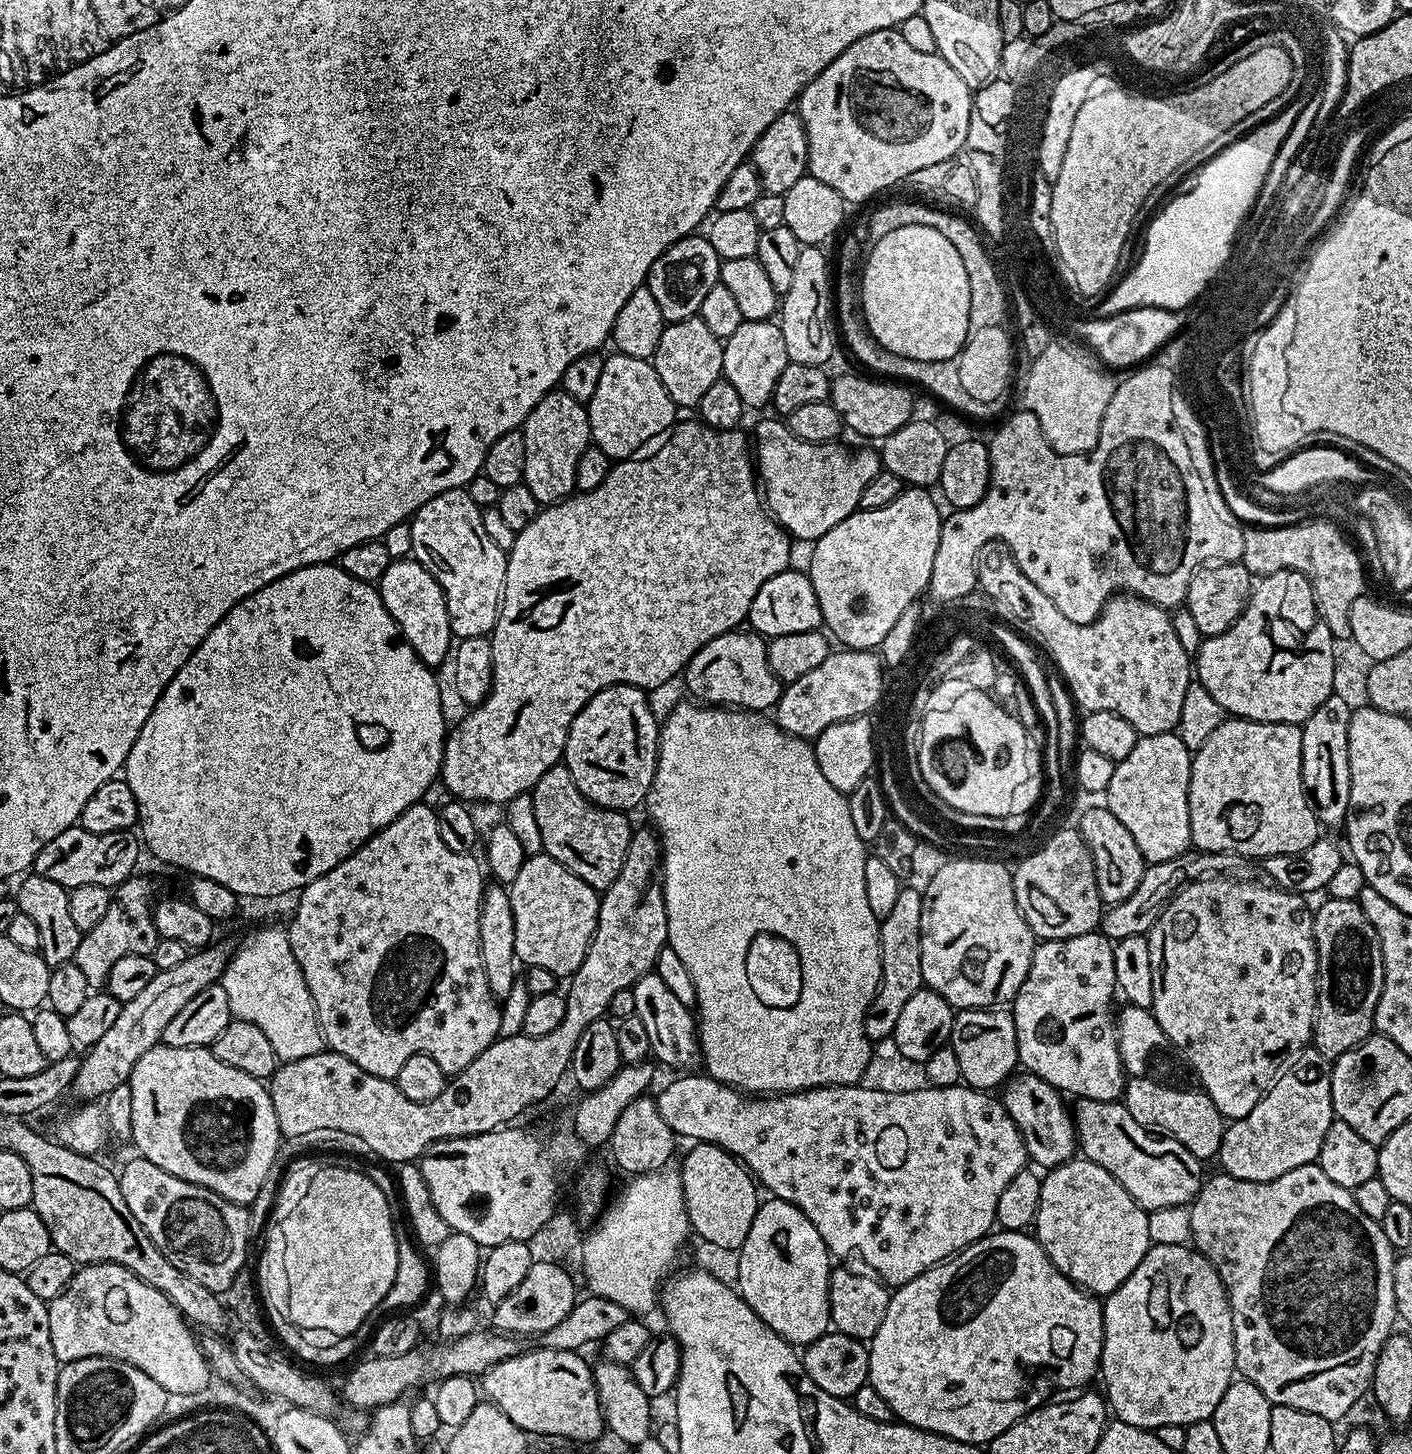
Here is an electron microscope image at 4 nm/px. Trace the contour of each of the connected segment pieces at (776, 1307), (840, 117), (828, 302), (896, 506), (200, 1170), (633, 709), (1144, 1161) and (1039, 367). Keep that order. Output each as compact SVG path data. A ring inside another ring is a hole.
M768 1198L756 1209L756 1217L750 1226L750 1234L746 1234L746 1242L738 1250L740 1261L736 1264L736 1272L740 1275L738 1291L745 1302L762 1318L770 1330L774 1330L793 1346L813 1344L819 1336L829 1331L832 1315L828 1305L828 1278L830 1275L830 1253L822 1242L822 1234L814 1230L814 1222L806 1218L801 1208L795 1208L790 1202Z
M896 28L874 30L874 34L866 34L866 38L858 38L858 42L854 42L846 50L842 50L842 54L838 54L838 58L834 58L834 62L830 62L830 66L826 66L826 70L822 70L822 74L818 74L818 78L814 78L814 82L810 82L800 91L798 115L804 124L808 139L807 175L818 178L818 182L826 182L826 186L838 190L841 198L852 205L860 204L863 200L868 200L871 196L876 196L879 192L894 187L899 180L900 183L907 181L908 176L914 174L914 170L926 170L926 166L935 164L948 164L951 156L955 152L957 155L963 149L966 134L972 130L973 95L973 89L961 78L958 70L954 70L954 66L947 64L939 54L922 54L922 50L914 50Z
M820 246L801 247L794 266L790 290L783 293L778 304L778 323L786 338L786 354L794 364L827 365L838 344L838 320L834 315L834 272L828 269L825 249Z
M905 487L904 492L894 498L894 502L878 510L858 510L850 514L850 518L838 522L834 530L826 530L826 534L822 534L822 538L811 545L812 561L806 565L806 571L822 610L823 627L833 637L836 635L844 643L841 645L845 649L879 649L902 612L917 603L920 595L925 595L930 574L934 570L934 554L938 554L942 519L941 505L937 497L932 497L930 493L923 487Z
M159 1043L138 1060L133 1067L132 1075L127 1081L130 1090L130 1106L132 1107L132 1134L131 1143L136 1143L135 1151L139 1155L145 1156L154 1166L166 1170L166 1174L174 1174L186 1182L194 1182L198 1186L208 1188L214 1194L226 1198L231 1204L243 1204L252 1206L252 1203L260 1196L260 1191L264 1188L264 1183L268 1180L268 1175L272 1172L272 1167L276 1164L276 1155L280 1152L280 1127L278 1118L274 1114L274 1102L271 1091L266 1087L265 1081L230 1066L226 1062L219 1060L207 1047L203 1048L175 1048L166 1043Z
M615 684L604 688L574 718L568 731L562 763L567 768L574 786L586 799L600 808L629 810L645 803L648 791L654 782L656 773L656 755L660 749L660 724L648 705L645 689L635 688L629 684Z
M1077 1099L1075 1104L1076 1138L1083 1159L1102 1166L1102 1170L1109 1172L1127 1190L1130 1198L1134 1198L1134 1202L1138 1202L1145 1210L1182 1208L1191 1205L1200 1192L1202 1183L1200 1168L1202 1168L1202 1164L1201 1161L1194 1158L1194 1154L1190 1154L1190 1150L1186 1150L1186 1146L1182 1146L1182 1142L1143 1128L1141 1124L1134 1122L1134 1118L1130 1118L1130 1110L1126 1110L1126 1106L1122 1102Z
M1057 342L1050 343L1028 365L1023 405L1038 418L1048 445L1063 456L1088 452L1098 442L1104 411L1110 406L1110 398L1117 386L1117 381L1112 380L1113 373L1087 364L1082 357L1075 356Z

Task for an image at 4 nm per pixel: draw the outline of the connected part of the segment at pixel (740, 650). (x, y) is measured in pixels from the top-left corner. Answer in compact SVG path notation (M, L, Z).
M733 630L706 642L706 646L702 646L698 654L694 654L694 658L684 669L683 680L692 695L689 697L705 705L747 710L757 714L775 709L782 691L780 680L774 670L770 670L765 637L751 630Z

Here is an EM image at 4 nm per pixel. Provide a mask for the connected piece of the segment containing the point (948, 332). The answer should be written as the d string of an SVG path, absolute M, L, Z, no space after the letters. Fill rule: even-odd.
M901 226L898 230L890 230L890 234L871 246L872 253L869 256L867 253L862 264L864 277L858 280L858 304L873 340L902 358L922 362L954 358L966 342L970 322L970 278L966 278L966 266L962 266L958 250L930 226Z

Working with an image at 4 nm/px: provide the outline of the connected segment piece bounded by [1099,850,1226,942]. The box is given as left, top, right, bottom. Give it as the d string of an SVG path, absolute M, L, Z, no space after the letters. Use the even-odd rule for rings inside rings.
M1189 850L1170 862L1148 864L1142 874L1142 882L1138 882L1138 890L1134 890L1134 894L1130 894L1130 898L1111 905L1101 915L1099 931L1103 932L1113 942L1151 932L1157 918L1164 911L1164 905L1169 903L1184 885L1207 877L1209 874L1223 873L1225 871L1224 860L1226 860L1226 856L1222 852Z

